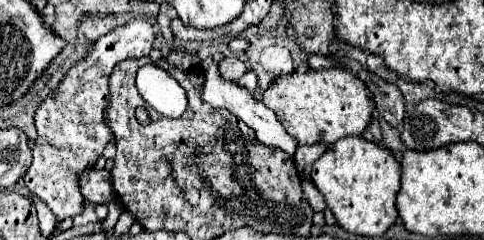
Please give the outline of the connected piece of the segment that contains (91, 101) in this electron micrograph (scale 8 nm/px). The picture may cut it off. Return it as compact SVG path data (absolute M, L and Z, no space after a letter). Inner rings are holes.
M132 19L130 23L116 27L96 41L92 53L78 61L36 109L34 121L38 139L32 149L32 165L24 175L24 183L36 197L46 201L58 221L82 213L84 197L78 189L78 173L94 165L106 143L112 139L112 131L102 117L112 67L128 57L148 57L152 43L154 29L152 23L144 19Z

